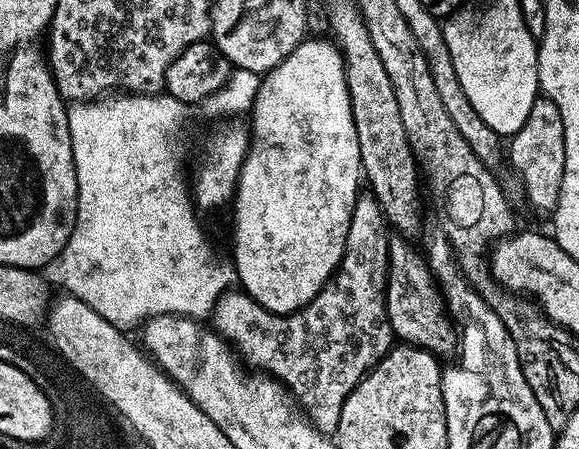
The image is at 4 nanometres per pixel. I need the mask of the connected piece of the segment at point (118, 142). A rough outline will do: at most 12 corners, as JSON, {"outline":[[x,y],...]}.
{"outline":[[187,106],[66,111],[78,206],[44,277],[119,327],[209,318],[213,261],[174,166]]}

